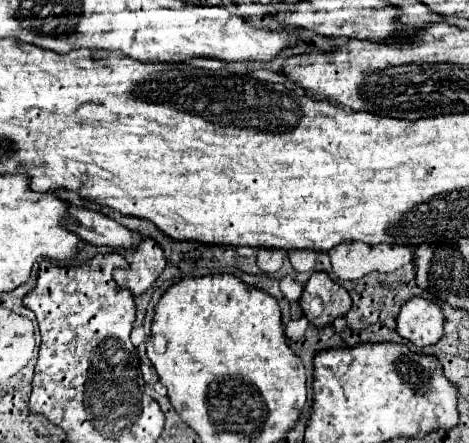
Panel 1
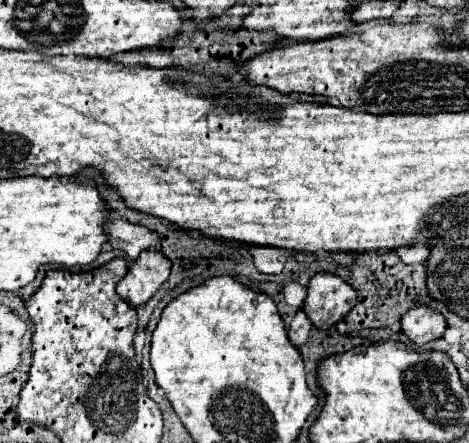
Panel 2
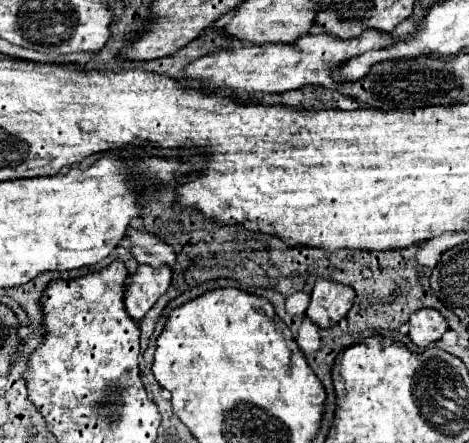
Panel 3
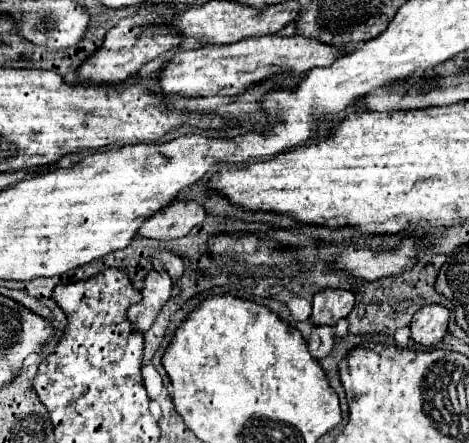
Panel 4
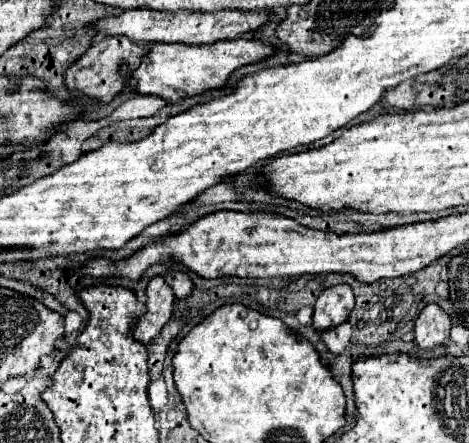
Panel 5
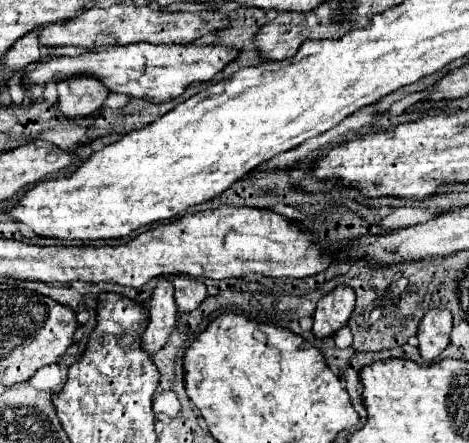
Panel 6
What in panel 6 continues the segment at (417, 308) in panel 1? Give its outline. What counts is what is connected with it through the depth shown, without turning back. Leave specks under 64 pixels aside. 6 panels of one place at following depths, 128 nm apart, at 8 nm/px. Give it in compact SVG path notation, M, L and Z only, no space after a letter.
M428 310L418 328L418 350L424 360L434 360L450 342L452 314L448 310Z

